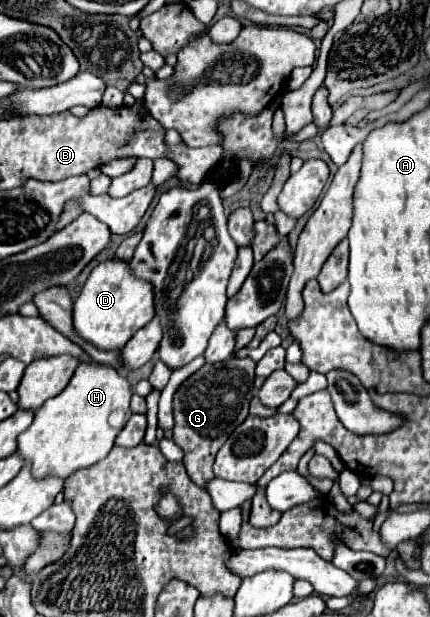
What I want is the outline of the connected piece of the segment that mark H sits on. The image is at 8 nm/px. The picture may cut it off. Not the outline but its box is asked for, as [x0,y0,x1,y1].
[17,362,131,480]

